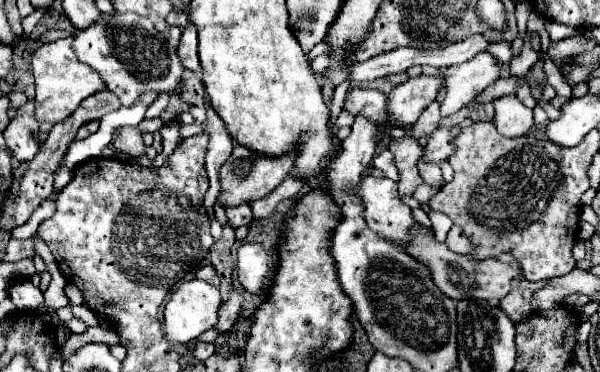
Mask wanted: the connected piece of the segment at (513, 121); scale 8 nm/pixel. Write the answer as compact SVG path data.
M515 94L493 100L493 108L495 108L493 122L503 136L509 138L525 136L533 126L533 110L525 108Z

